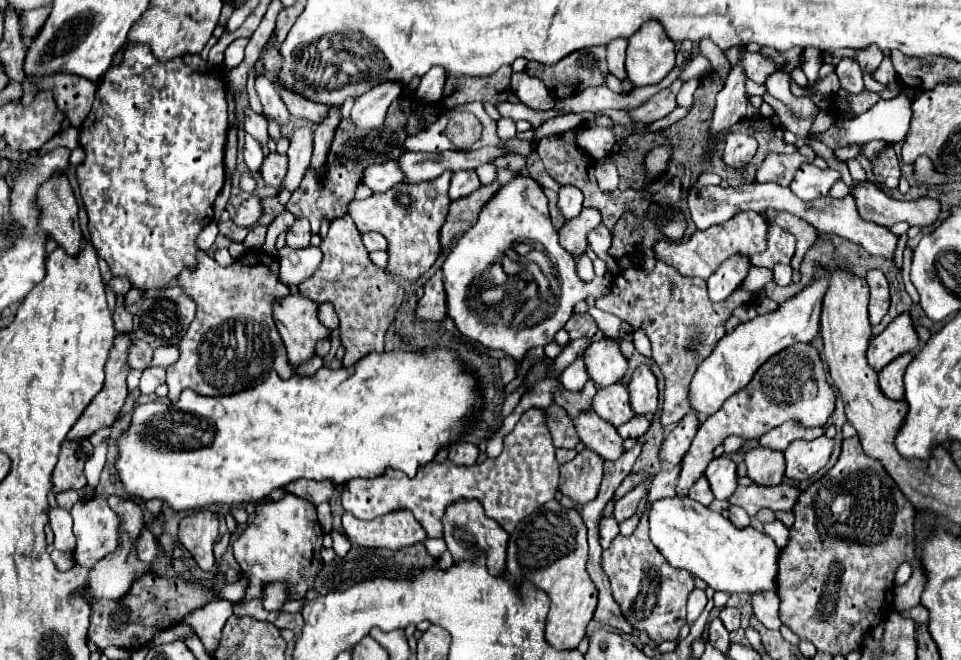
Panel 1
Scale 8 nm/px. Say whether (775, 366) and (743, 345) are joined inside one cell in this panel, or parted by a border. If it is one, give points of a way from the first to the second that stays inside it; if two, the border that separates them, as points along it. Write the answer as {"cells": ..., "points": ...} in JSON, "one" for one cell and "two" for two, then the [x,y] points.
{"cells":"two","points":[[707,417],[718,412],[731,396],[744,390],[745,386],[755,377],[757,370],[771,356],[793,344],[811,343]]}

